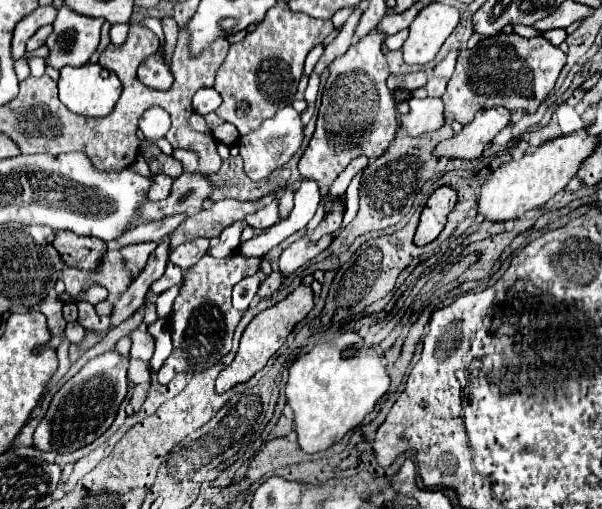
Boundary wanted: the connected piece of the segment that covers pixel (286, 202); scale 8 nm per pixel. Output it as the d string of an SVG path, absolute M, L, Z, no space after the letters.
M292 188L284 190L284 192L278 196L278 200L280 200L280 220L282 220L282 218L286 218L286 216L290 214L290 210L292 210L292 202L294 202L294 190L292 190Z

